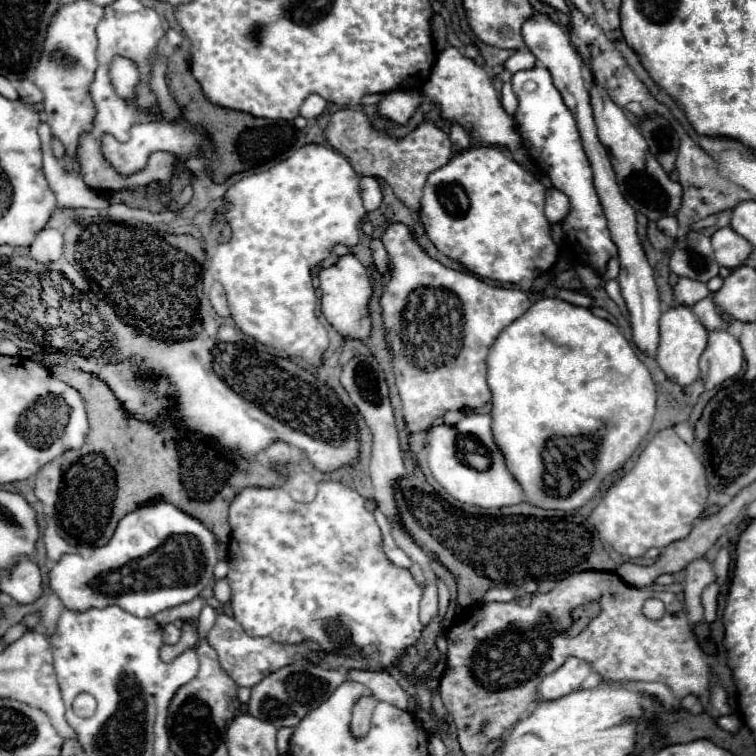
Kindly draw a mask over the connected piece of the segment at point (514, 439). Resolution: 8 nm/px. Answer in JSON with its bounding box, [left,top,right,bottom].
[487,298,655,510]

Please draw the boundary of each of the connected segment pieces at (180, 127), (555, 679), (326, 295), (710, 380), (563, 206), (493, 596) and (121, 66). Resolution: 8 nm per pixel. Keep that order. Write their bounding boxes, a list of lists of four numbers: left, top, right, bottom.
[[101,106,209,176],[537,658,593,702],[319,254,373,340],[701,330,743,390],[545,188,569,224],[481,588,513,604],[109,56,141,100]]

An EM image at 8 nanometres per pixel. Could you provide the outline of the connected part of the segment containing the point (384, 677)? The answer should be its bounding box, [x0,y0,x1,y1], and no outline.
[349,670,403,708]

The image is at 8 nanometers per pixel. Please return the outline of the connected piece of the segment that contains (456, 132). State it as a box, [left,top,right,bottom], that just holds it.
[449,124,471,150]

